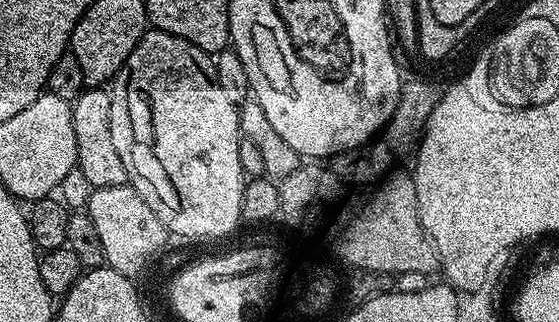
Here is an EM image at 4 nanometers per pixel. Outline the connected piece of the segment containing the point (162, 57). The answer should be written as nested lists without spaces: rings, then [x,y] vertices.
[[[149,30],[144,37],[134,46],[130,58],[120,68],[116,79],[111,81],[110,91],[112,101],[110,102],[110,138],[114,138],[114,146],[118,149],[118,158],[122,158],[122,166],[126,166],[128,184],[138,193],[158,214],[158,218],[168,229],[173,237],[185,236],[188,240],[220,240],[223,236],[230,237],[240,227],[237,208],[240,203],[241,176],[240,163],[237,160],[237,149],[240,146],[240,110],[238,105],[230,102],[228,95],[218,86],[218,74],[216,73],[215,59],[209,53],[203,52],[198,46],[186,42],[186,38],[178,38],[169,32]]]

